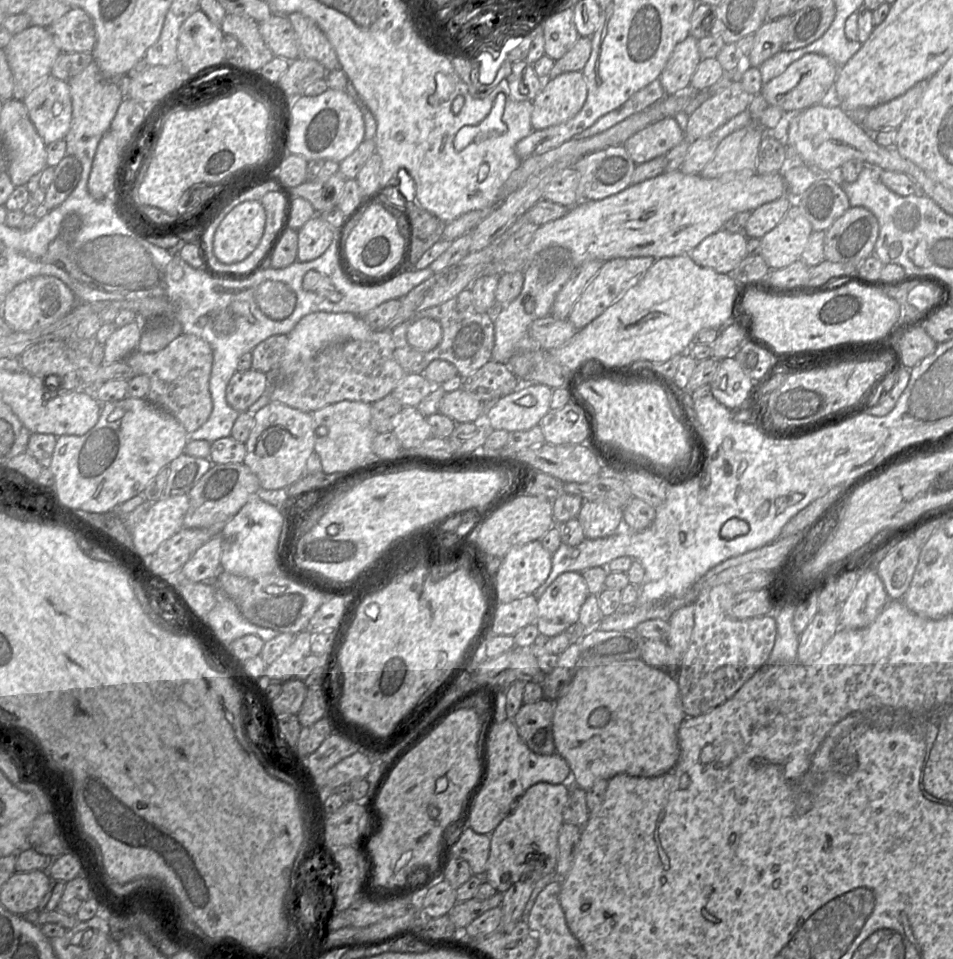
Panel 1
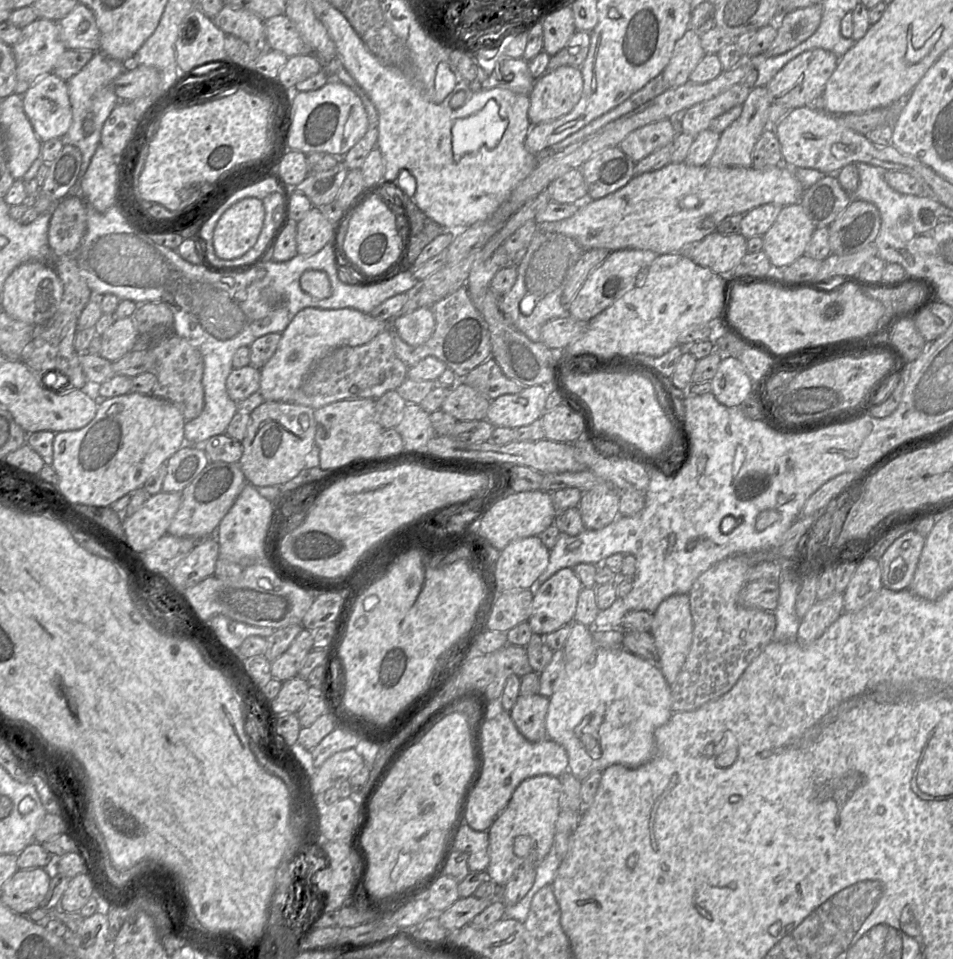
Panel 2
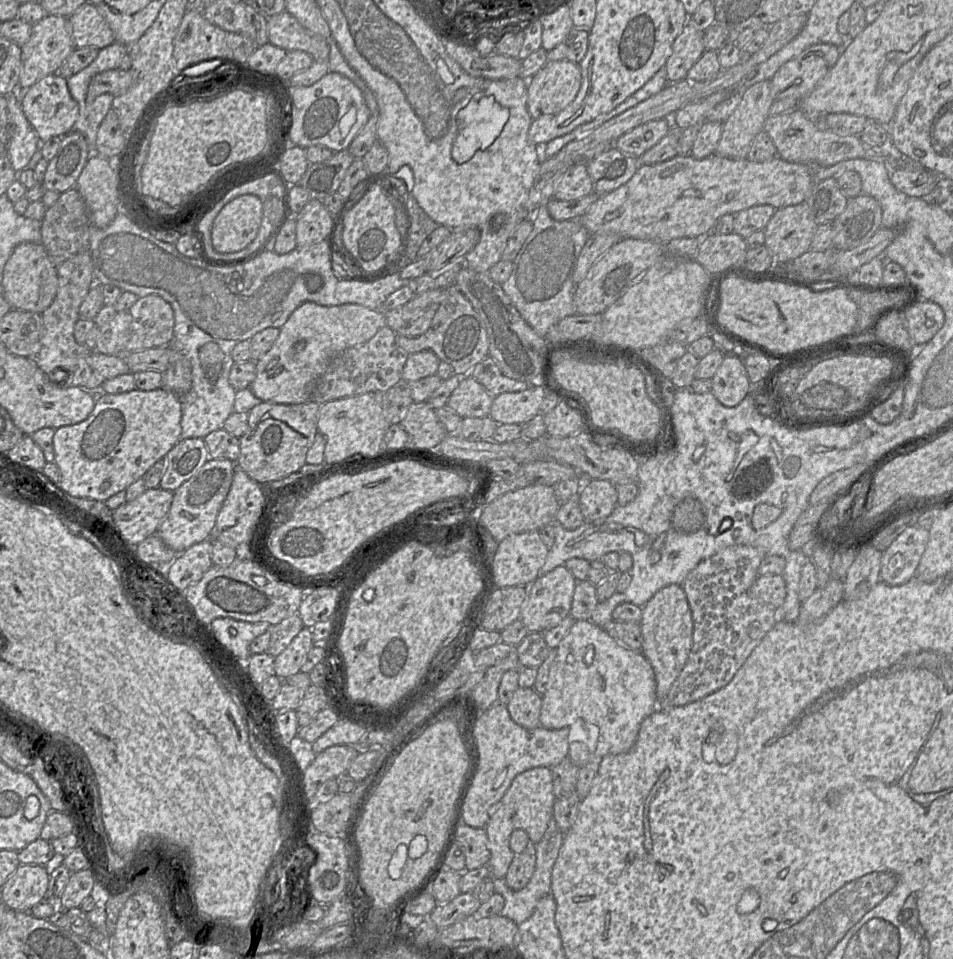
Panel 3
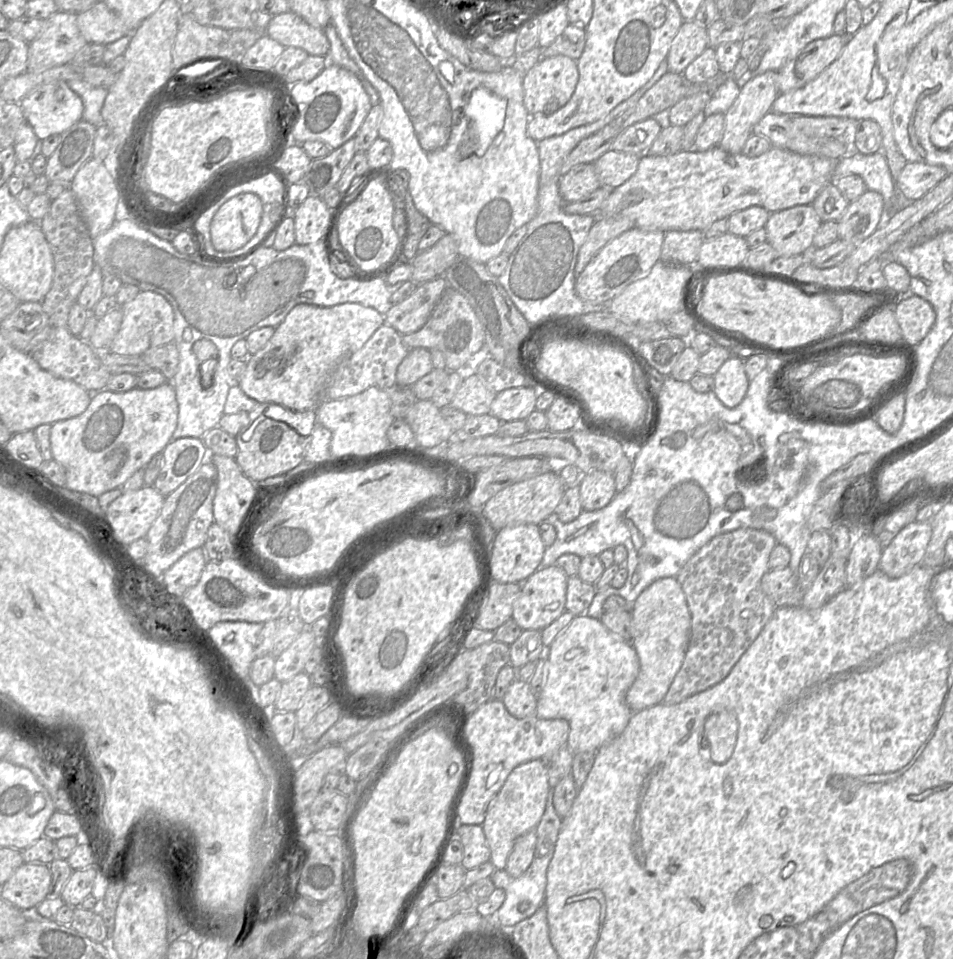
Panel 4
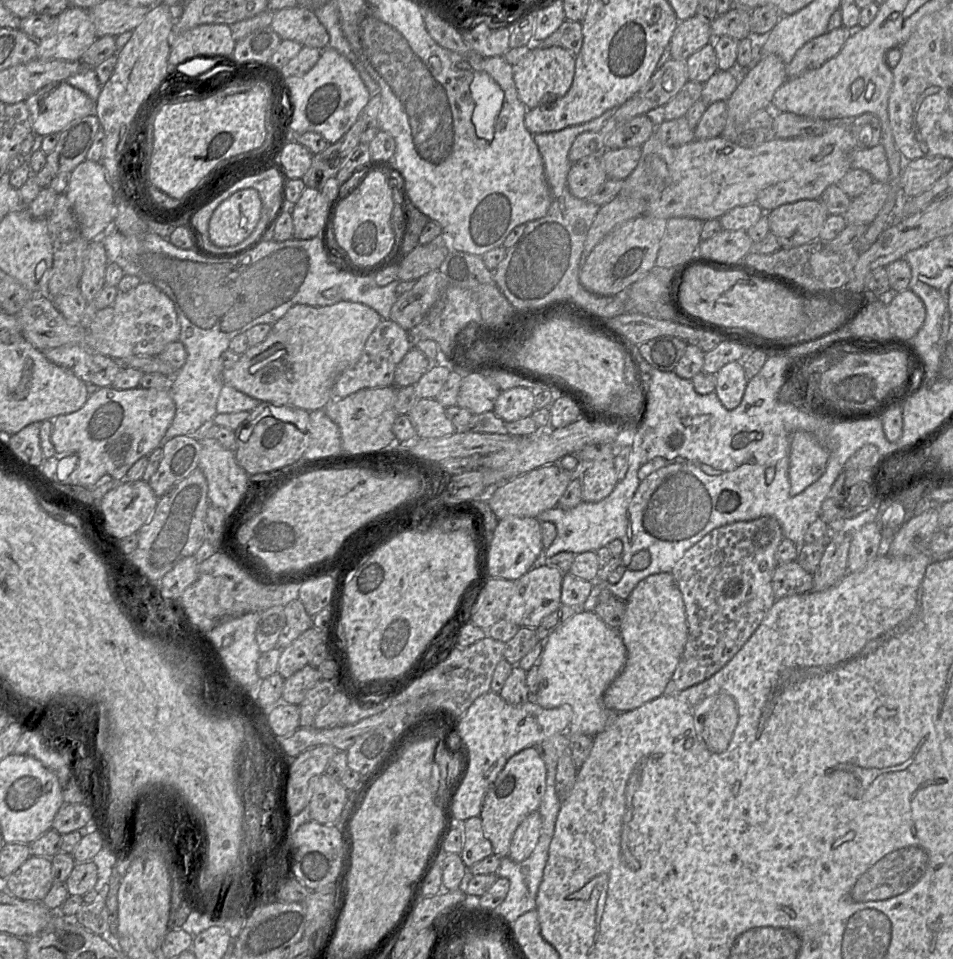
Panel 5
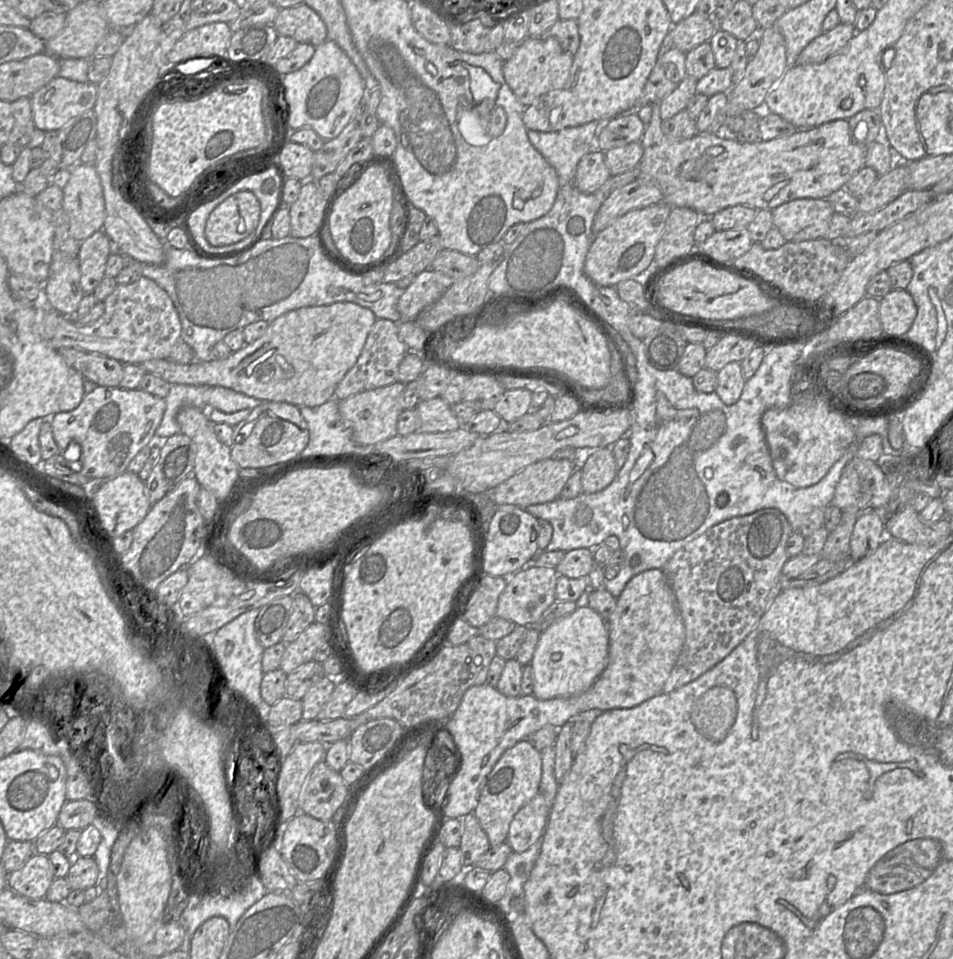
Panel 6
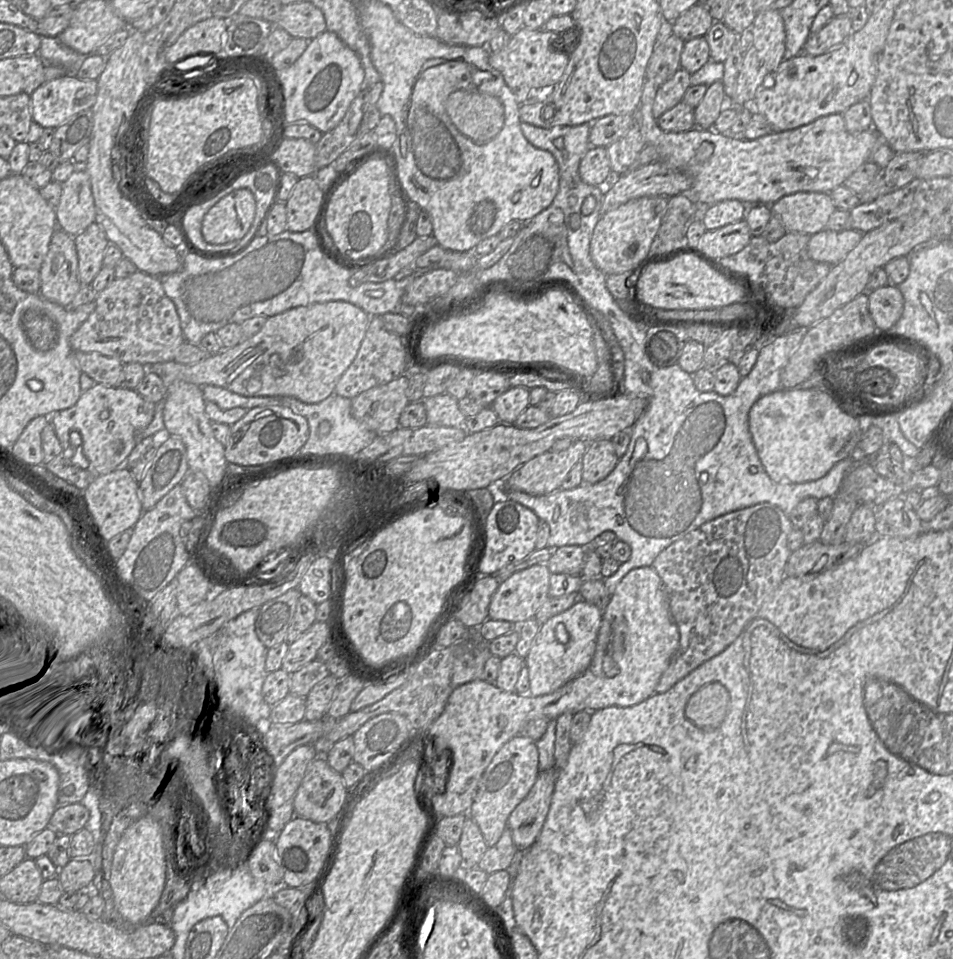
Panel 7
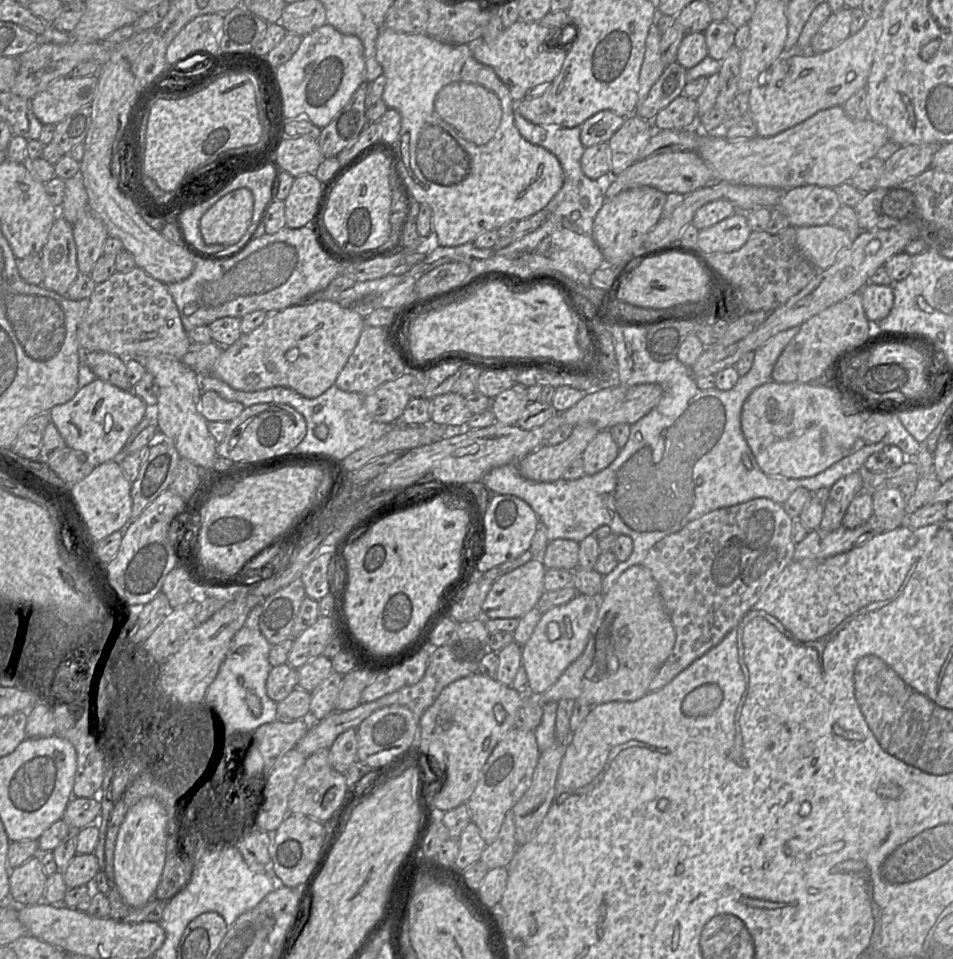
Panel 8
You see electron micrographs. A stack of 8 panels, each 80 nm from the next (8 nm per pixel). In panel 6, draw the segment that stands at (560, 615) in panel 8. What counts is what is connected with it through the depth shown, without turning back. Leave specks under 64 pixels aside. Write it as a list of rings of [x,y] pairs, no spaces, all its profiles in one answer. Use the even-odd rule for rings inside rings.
[[[582,605],[540,633],[530,665],[533,669],[533,696],[540,700],[567,698],[586,692],[608,664],[609,631],[602,616]]]

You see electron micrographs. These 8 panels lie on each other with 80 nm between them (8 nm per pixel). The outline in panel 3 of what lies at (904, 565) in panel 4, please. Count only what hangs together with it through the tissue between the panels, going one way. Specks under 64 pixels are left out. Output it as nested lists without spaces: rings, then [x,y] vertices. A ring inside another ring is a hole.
[[[919,526],[907,527],[882,553],[880,580],[898,586],[914,577],[929,539],[929,530]]]

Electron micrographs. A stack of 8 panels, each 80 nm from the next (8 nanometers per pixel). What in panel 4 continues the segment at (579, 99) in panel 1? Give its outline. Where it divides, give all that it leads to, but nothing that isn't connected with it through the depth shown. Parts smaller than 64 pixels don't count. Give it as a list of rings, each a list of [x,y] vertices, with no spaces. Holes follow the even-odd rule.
[[[556,55],[542,58],[523,75],[523,101],[530,115],[550,115],[572,97],[579,79],[577,60]]]

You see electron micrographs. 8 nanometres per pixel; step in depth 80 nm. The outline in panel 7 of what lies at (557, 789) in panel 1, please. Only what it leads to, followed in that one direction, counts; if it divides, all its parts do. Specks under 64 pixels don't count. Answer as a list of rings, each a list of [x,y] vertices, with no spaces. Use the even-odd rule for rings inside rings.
[[[516,735],[494,755],[480,779],[473,803],[468,811],[468,816],[480,828],[488,847],[499,841],[507,828],[510,814],[528,795],[539,773],[539,751],[536,742],[529,738]]]

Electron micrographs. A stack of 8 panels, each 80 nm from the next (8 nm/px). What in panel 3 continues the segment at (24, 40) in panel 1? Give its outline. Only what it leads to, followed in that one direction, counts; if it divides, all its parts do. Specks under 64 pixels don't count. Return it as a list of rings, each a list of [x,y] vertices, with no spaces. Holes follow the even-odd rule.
[[[46,15],[32,25],[29,39],[21,45],[21,73],[18,90],[23,92],[49,74],[58,74],[64,60],[76,48],[71,38],[68,17]]]

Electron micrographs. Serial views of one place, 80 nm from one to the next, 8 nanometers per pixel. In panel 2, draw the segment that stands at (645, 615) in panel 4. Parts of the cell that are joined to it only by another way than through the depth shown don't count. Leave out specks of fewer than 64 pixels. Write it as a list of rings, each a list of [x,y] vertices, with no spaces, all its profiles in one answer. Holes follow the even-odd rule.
[[[688,594],[671,595],[659,604],[653,613],[650,633],[659,656],[658,666],[666,682],[671,685],[686,661],[693,638],[693,618]]]

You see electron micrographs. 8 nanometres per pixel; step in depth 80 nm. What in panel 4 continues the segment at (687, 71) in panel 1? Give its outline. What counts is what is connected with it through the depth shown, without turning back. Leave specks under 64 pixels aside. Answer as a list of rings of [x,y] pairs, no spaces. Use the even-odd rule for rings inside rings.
[[[695,20],[684,21],[674,37],[668,55],[668,71],[683,74],[687,66],[709,46],[707,27]]]

